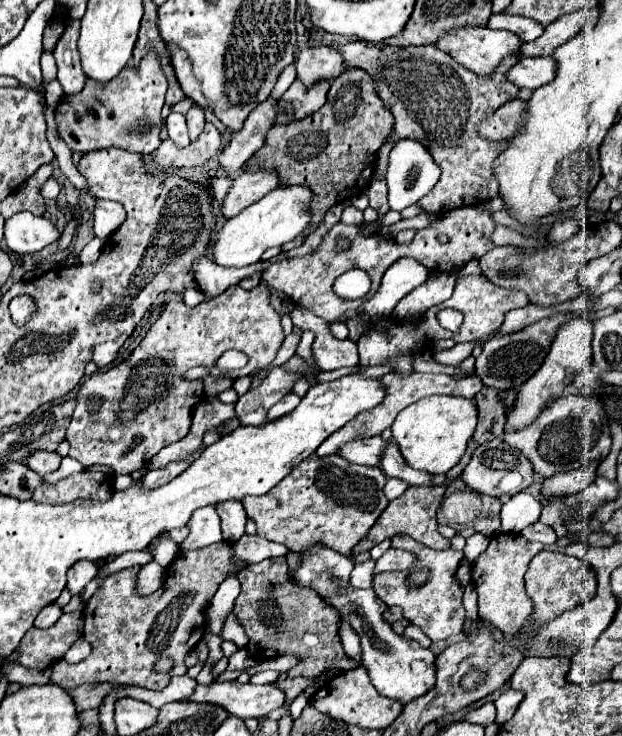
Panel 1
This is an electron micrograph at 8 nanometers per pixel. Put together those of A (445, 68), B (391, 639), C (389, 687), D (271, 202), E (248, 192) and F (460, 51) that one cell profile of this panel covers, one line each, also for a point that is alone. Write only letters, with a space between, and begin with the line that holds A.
A
B C
D
E
F

